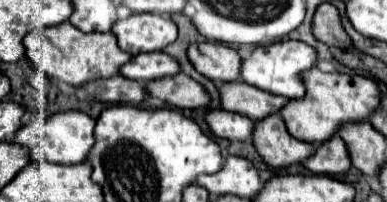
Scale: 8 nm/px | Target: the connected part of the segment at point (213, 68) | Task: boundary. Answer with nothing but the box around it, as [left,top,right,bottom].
[187,41,241,81]

